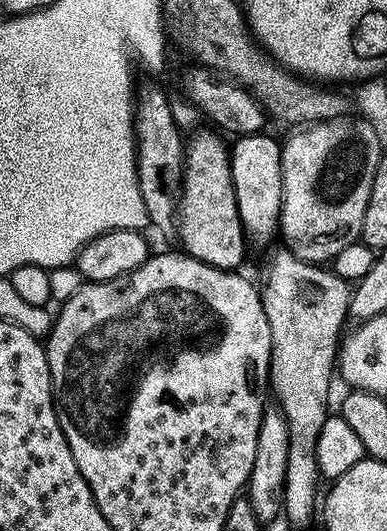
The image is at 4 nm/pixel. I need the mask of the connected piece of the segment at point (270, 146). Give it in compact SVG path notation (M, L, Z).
M267 133L239 135L230 147L230 172L245 234L252 240L279 234L282 218L282 143Z

